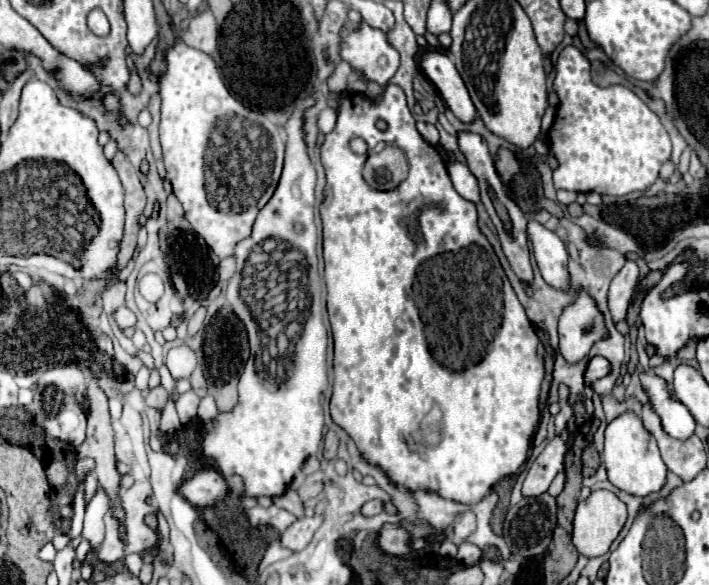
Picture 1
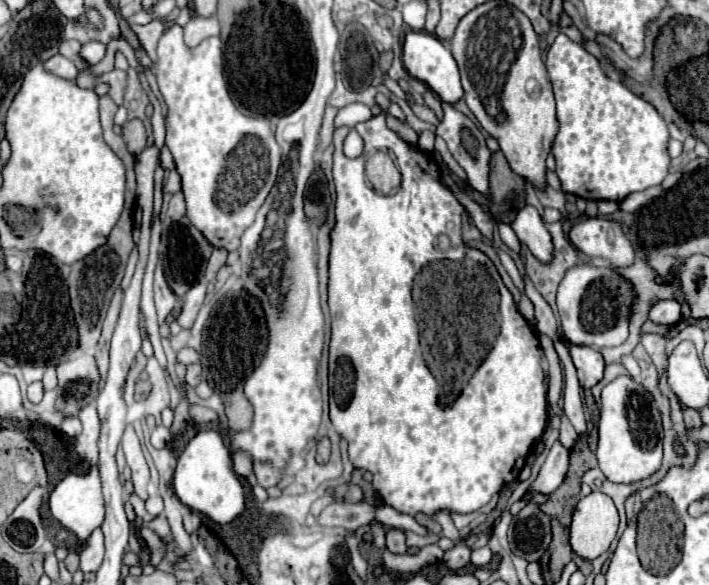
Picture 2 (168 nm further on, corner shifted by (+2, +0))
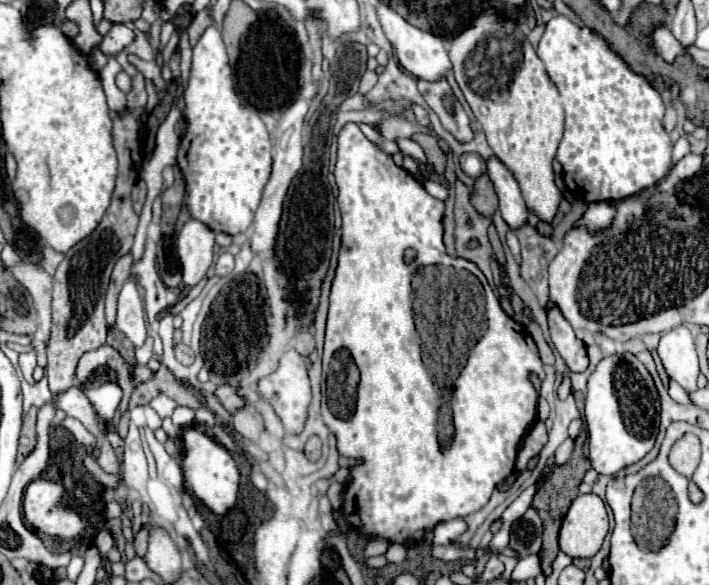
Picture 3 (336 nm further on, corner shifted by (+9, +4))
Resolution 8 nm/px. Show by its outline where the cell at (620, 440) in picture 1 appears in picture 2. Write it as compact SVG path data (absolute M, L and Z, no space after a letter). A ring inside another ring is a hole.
M618 375L602 389L600 421L598 421L598 449L596 459L602 473L612 483L632 483L650 477L662 463L662 417L658 405L648 389L644 389L630 375Z

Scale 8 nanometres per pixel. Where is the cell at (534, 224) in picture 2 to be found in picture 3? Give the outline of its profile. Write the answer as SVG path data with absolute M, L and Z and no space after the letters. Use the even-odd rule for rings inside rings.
M499 159L487 161L487 173L499 195L499 211L503 215L503 221L511 229L523 227L527 223L529 207L525 205L525 199L521 195L521 189L517 185L513 173Z

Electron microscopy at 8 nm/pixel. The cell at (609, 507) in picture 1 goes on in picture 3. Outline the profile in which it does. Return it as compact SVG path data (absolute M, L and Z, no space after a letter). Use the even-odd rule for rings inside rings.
M577 495L559 533L559 549L569 557L593 557L609 531L605 503L595 495Z

